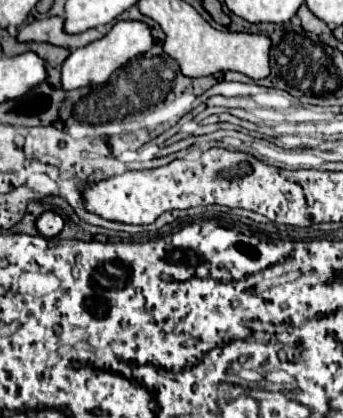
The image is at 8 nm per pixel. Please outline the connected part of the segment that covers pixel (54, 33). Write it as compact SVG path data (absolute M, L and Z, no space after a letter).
M46 17L46 19L26 23L18 31L18 41L44 41L58 47L66 47L66 49L78 49L102 37L96 29L88 29L80 35L68 35L64 33L62 25L64 25L62 17Z

